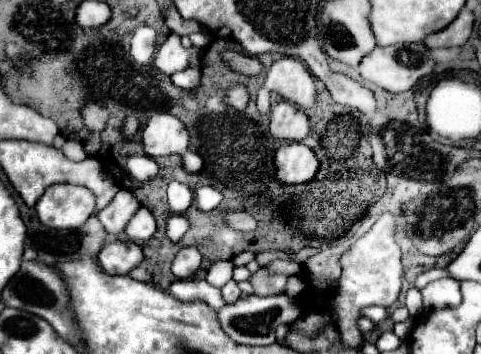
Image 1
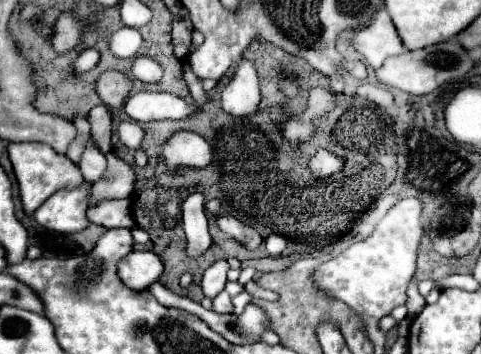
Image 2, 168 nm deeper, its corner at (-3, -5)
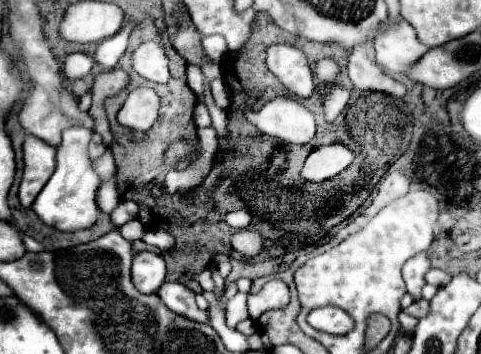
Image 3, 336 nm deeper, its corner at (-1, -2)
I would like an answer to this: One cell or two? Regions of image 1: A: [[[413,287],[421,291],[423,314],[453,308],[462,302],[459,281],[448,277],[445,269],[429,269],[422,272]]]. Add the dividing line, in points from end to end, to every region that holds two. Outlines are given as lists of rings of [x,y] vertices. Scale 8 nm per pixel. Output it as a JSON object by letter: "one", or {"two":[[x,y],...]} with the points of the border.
{"A":{"two":[[447,277],[444,276],[430,281],[420,290]]}}

